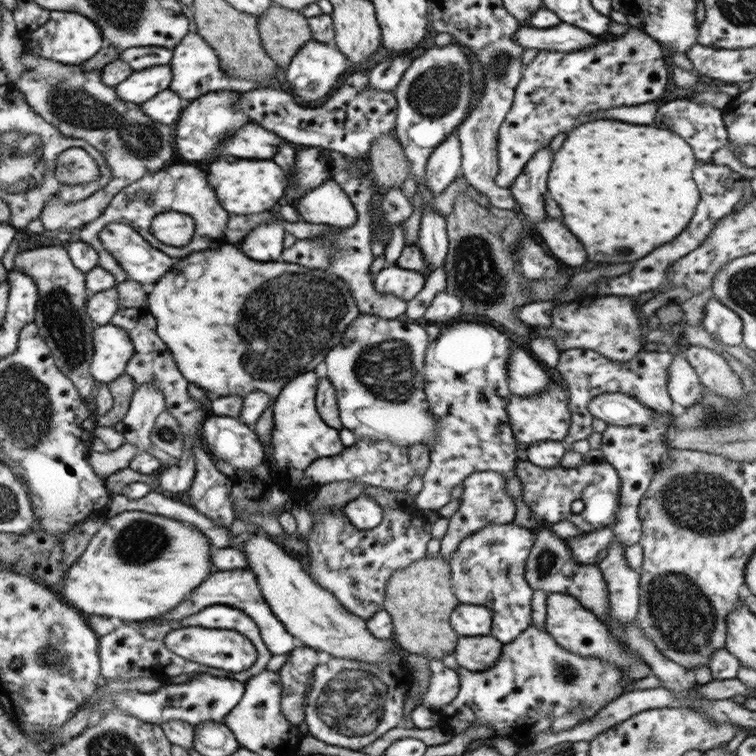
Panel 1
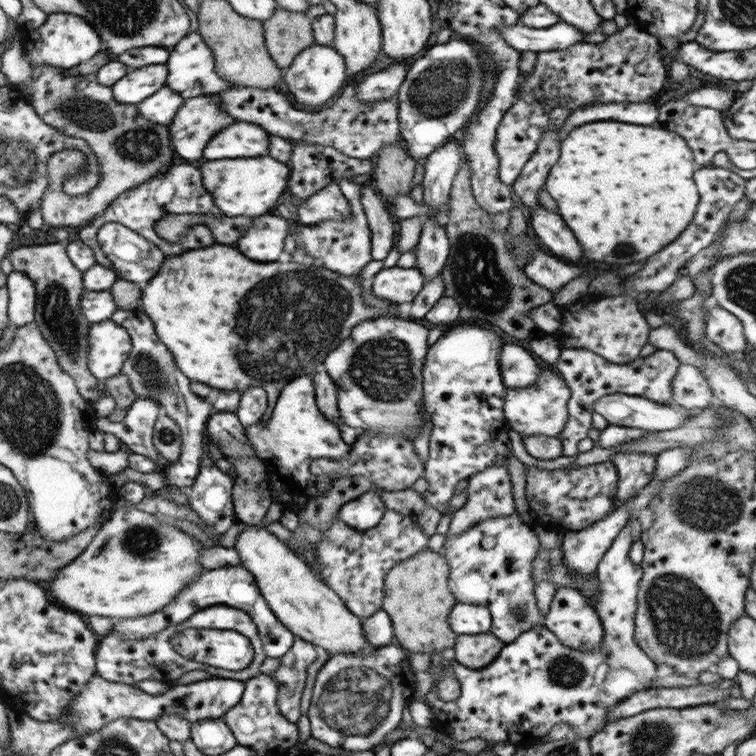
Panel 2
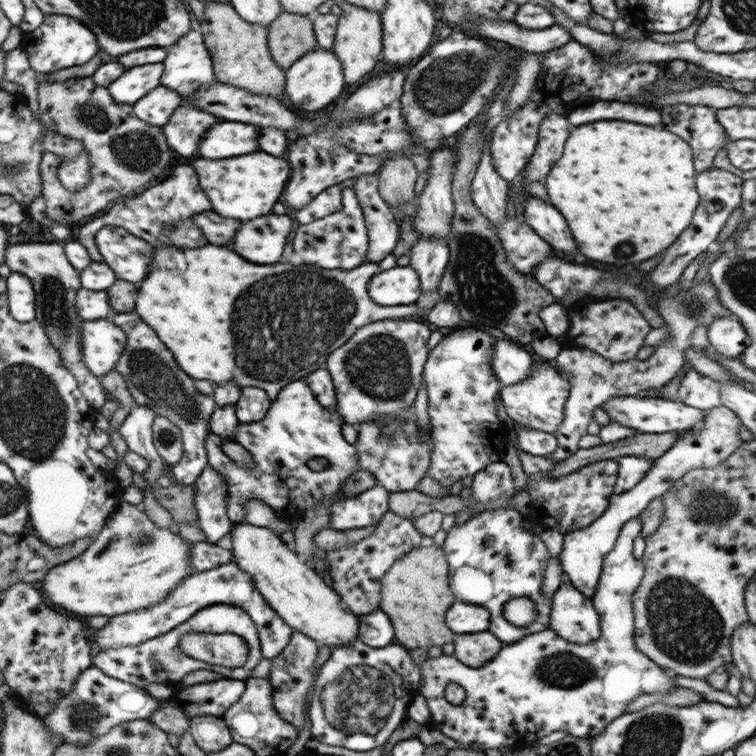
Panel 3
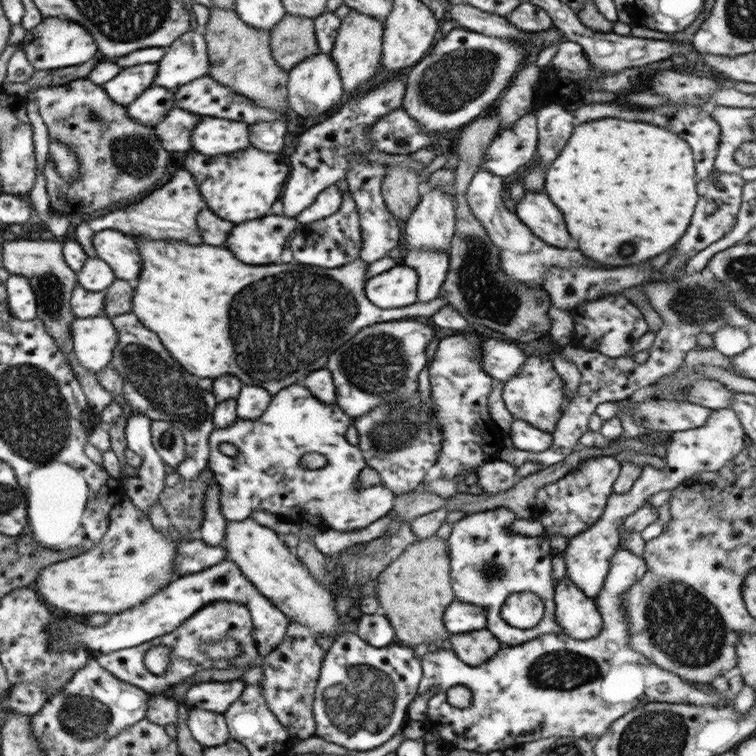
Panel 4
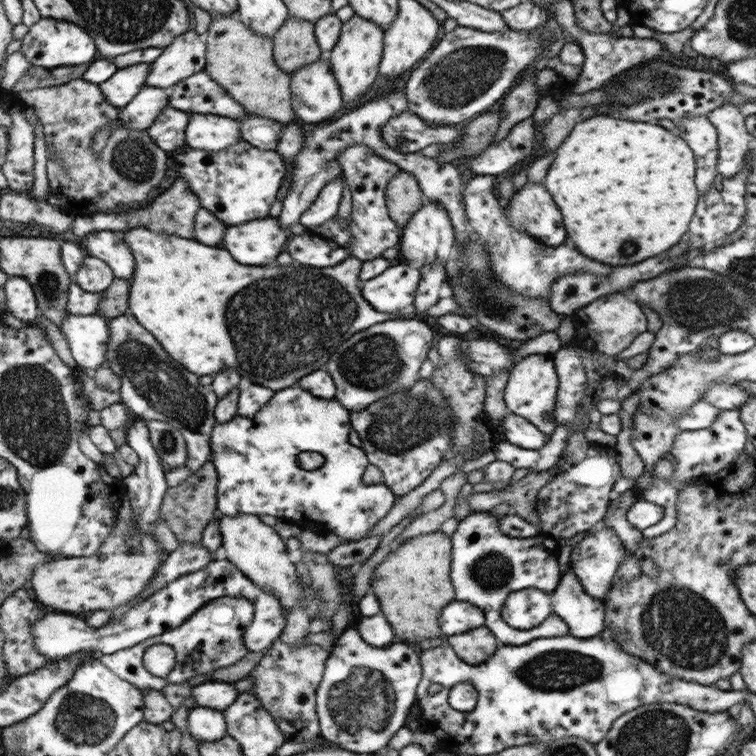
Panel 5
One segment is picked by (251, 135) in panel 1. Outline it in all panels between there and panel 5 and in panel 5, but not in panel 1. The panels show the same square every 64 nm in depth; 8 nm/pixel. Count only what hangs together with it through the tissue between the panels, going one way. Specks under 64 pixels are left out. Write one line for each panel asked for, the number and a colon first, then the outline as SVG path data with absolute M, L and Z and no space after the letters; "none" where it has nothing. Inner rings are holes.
2: M235 122L223 128L203 150L203 158L221 160L221 158L251 158L269 154L269 134L255 124Z
3: M223 122L213 124L199 144L199 158L219 160L239 154L249 154L261 150L259 146L261 128L243 122Z
4: M203 116L193 130L193 152L205 156L223 156L251 148L249 126L221 118Z
5: M189 114L189 126L185 128L185 142L189 148L221 152L243 140L239 122L213 114Z

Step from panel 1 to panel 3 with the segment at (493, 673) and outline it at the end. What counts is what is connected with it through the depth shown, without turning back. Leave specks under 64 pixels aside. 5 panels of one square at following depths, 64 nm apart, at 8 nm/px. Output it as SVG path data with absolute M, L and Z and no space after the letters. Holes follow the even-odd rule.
M635 516L623 528L619 530L619 536L615 540L615 546L605 554L599 584L595 594L591 596L595 612L599 614L601 622L601 636L595 642L589 644L571 644L563 638L559 638L553 630L535 632L531 636L523 636L523 640L517 640L513 644L503 644L503 648L495 654L493 660L483 664L481 668L469 668L461 664L455 656L429 656L421 666L421 690L419 696L425 698L431 718L429 728L441 732L445 738L451 738L453 742L461 744L461 750L469 750L471 744L477 744L481 752L485 750L501 750L501 748L513 748L513 750L527 750L529 746L541 742L551 732L567 732L567 736L581 738L581 740L593 740L597 734L603 732L603 728L613 722L615 718L625 714L625 708L631 700L635 700L639 694L671 694L679 688L671 684L671 678L663 674L663 668L659 668L653 660L649 660L643 652L637 650L633 634L633 594L637 586L641 584L645 566L641 560L633 558L633 542L641 536L641 518ZM447 684L459 684L465 690L465 700L461 704L451 704L445 700L443 690Z

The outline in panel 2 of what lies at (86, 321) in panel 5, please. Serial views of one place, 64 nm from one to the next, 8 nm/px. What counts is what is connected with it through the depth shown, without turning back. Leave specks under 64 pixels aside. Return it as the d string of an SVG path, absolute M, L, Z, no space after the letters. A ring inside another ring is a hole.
M111 320L89 324L89 372L103 384L103 380L117 376L131 352L127 332Z

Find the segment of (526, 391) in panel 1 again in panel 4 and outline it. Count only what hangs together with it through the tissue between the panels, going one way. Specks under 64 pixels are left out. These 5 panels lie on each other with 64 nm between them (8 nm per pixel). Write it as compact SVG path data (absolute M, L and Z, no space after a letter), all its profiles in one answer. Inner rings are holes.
M485 338L483 342L483 362L481 368L495 380L495 382L509 382L511 376L521 372L521 366L525 364L527 354L523 346L509 342L509 340L495 340Z

